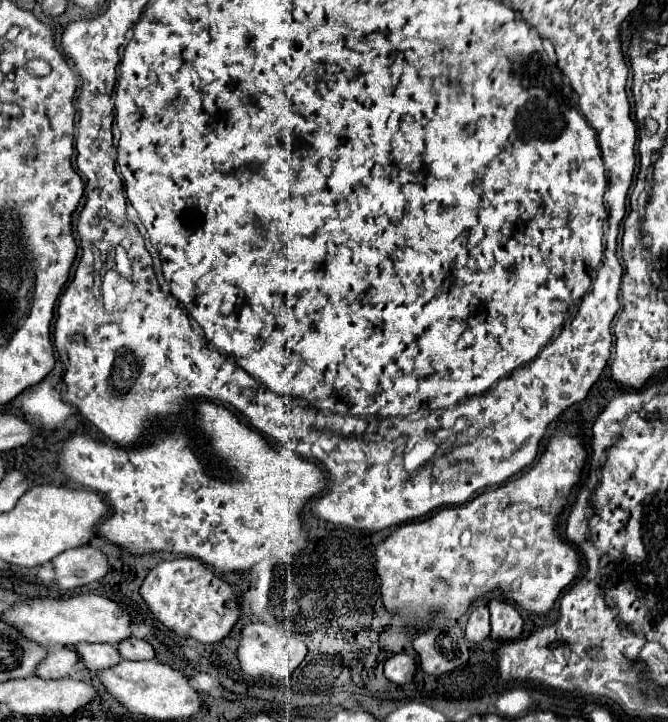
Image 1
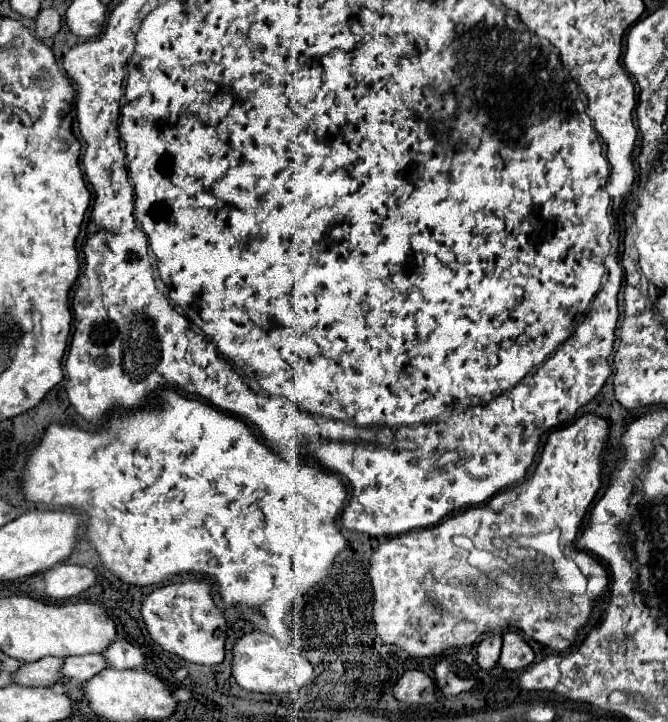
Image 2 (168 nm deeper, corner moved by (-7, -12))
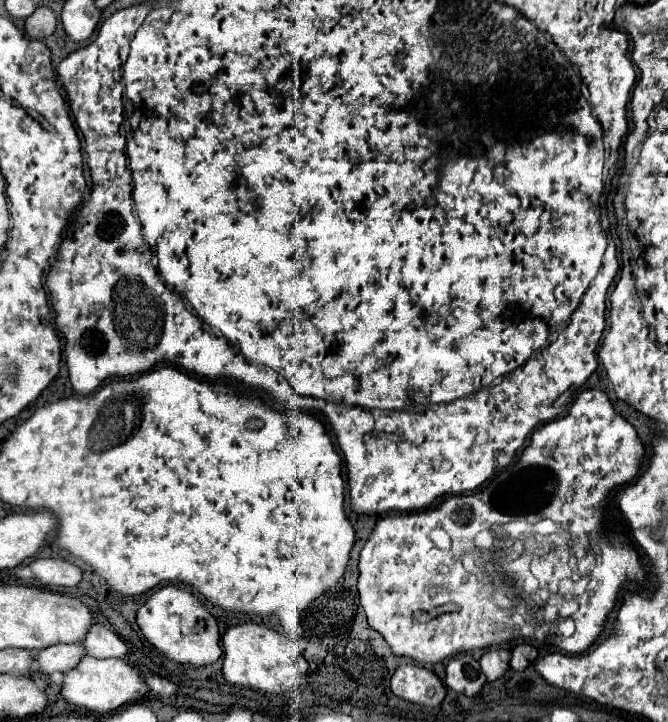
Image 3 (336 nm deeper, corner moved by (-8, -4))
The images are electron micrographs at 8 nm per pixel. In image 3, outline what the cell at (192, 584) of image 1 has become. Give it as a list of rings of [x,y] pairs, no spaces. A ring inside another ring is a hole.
[[[168,584],[158,588],[138,610],[136,622],[146,640],[174,662],[206,666],[222,656],[220,632],[214,616],[194,594],[190,594],[180,586]]]

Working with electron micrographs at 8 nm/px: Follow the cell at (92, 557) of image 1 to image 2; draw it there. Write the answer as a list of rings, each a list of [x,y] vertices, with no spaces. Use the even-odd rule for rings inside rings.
[[[57,564],[43,574],[43,580],[45,580],[45,594],[63,600],[87,590],[95,582],[95,572],[83,566]]]

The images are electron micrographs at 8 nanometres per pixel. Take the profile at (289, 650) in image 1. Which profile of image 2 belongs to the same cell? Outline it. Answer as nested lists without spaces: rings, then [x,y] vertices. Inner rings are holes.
[[[251,632],[251,634],[241,636],[233,644],[231,676],[235,678],[235,682],[241,688],[251,690],[251,692],[263,692],[263,694],[296,693],[313,680],[313,666],[293,646],[285,648],[269,634]]]

